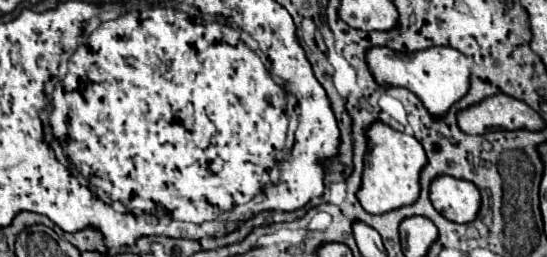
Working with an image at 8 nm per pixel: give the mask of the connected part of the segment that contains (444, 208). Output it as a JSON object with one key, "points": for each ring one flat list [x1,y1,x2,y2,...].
{"points":[[438,177,432,183,430,199,434,209,454,223,474,221,482,205,480,189,470,181,454,177]]}

